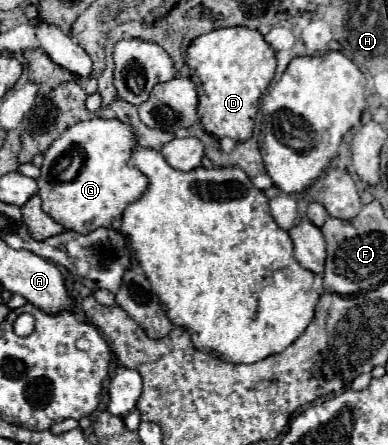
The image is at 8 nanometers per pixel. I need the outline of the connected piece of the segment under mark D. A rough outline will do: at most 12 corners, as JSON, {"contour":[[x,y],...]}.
{"contour":[[258,30],[192,40],[198,116],[216,138],[252,136],[276,70]]}

